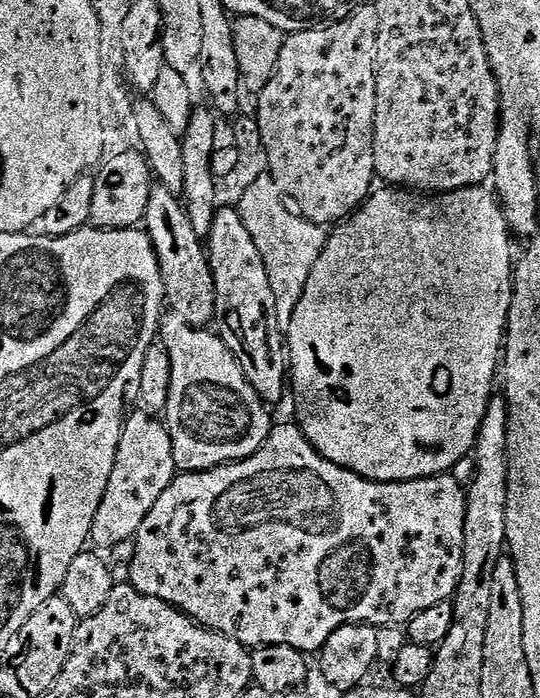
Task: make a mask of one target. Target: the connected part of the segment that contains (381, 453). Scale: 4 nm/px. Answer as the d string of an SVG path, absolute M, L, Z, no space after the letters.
M477 186L475 188L463 188L453 192L441 192L439 194L413 194L408 190L384 190L388 192L373 191L363 205L356 209L347 220L343 221L329 235L328 243L325 244L314 270L306 284L306 290L292 315L291 327L296 328L296 344L290 348L292 358L292 384L290 380L290 396L296 399L296 416L298 427L304 433L309 444L320 453L324 459L331 461L340 468L360 476L363 480L376 480L380 484L397 484L403 480L425 480L427 476L443 476L453 471L452 467L471 453L476 447L476 438L480 435L480 427L484 421L484 416L488 412L488 402L493 399L492 379L498 376L498 361L502 356L502 345L508 326L508 311L512 305L512 290L514 287L514 252L512 256L512 240L508 219L504 216L504 209L497 197L491 191L487 192L487 187Z

